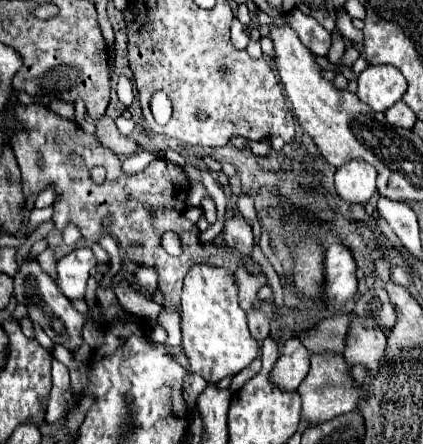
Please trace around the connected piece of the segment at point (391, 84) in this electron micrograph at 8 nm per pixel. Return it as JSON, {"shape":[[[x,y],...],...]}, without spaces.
{"shape":[[[369,65],[357,77],[357,97],[373,111],[387,111],[407,91],[407,81],[397,67]]]}

